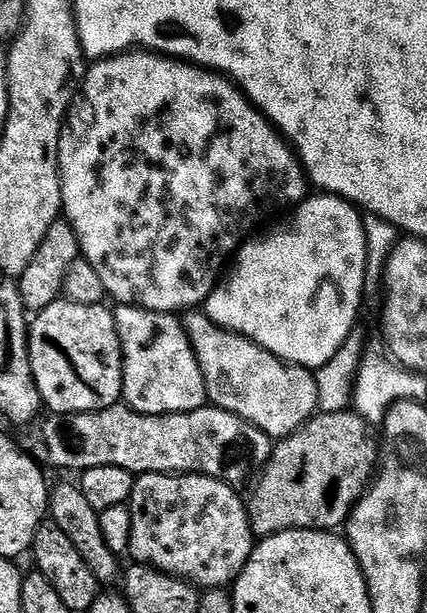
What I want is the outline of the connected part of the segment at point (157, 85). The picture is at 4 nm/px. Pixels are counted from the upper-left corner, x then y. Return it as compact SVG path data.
M141 49L123 51L109 59L91 62L89 66L90 72L87 73L86 80L83 83L81 80L80 83L80 95L86 98L86 107L90 110L86 136L82 143L74 147L74 139L70 133L63 134L58 150L58 171L62 175L62 215L70 222L72 229L76 229L76 237L82 250L81 258L86 259L92 269L96 269L100 281L104 281L107 296L111 300L114 298L115 304L167 313L201 308L223 278L228 260L255 230L253 227L261 219L268 218L273 211L278 211L281 207L293 208L307 198L308 180L306 172L302 170L302 163L282 132L247 99L237 83L233 83L225 75L219 75L217 71L207 71L197 63L187 63L181 59L171 59L169 55L160 55L156 51Z

